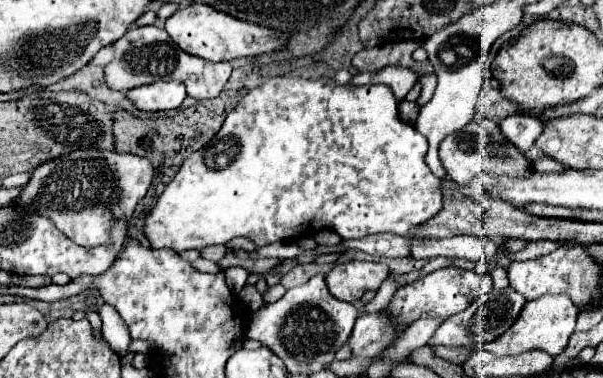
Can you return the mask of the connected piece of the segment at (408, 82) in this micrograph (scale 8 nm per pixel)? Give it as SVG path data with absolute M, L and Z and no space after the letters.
M386 66L376 72L356 74L350 84L358 84L358 86L386 84L392 88L392 92L394 92L394 96L398 96L398 100L404 100L416 82L418 82L418 74L414 70L404 68L404 66Z

